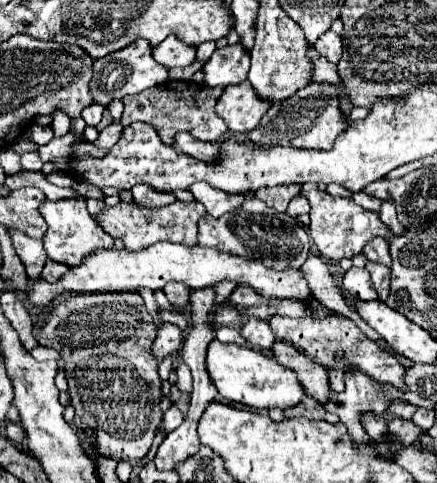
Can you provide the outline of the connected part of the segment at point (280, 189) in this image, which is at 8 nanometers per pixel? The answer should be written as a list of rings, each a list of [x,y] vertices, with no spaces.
[[[274,186],[274,188],[266,188],[266,190],[258,190],[254,196],[260,198],[262,202],[266,202],[270,208],[284,212],[290,198],[300,194],[300,186]]]

